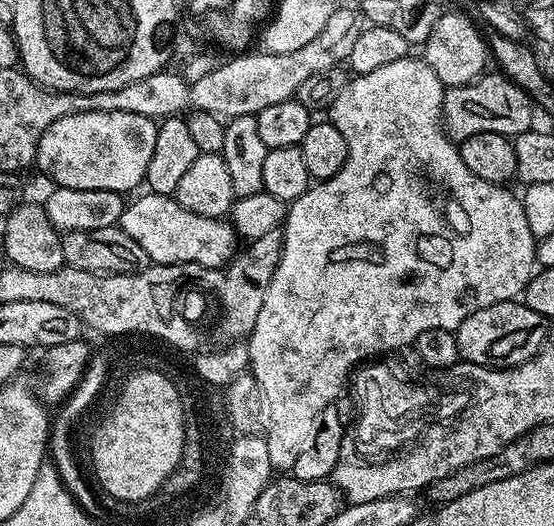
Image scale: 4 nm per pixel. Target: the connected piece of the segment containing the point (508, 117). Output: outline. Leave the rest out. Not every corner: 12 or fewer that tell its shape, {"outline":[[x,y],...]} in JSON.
{"outline":[[502,73],[444,92],[452,141],[532,128],[533,102]]}

